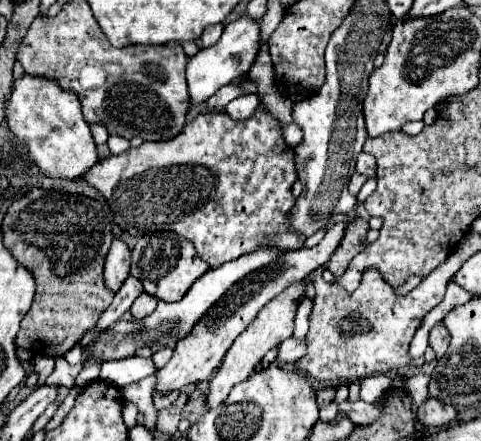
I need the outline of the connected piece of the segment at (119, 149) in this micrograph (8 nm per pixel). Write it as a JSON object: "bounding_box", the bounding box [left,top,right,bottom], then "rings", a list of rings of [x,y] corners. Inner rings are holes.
{"bounding_box":[107,135,129,155],"rings":[[[111,135],[109,141],[107,141],[107,145],[109,145],[111,153],[115,153],[115,155],[117,155],[117,153],[123,153],[123,151],[129,149],[129,141],[123,139],[123,137],[119,137],[119,135]]]}

